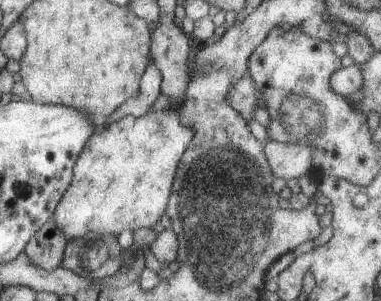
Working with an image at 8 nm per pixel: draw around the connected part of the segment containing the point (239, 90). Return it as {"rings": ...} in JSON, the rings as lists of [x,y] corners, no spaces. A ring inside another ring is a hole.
{"rings":[[[246,76],[237,81],[229,90],[227,102],[249,123],[254,119],[253,110],[257,103],[265,106],[265,97],[256,88],[253,78]]]}

